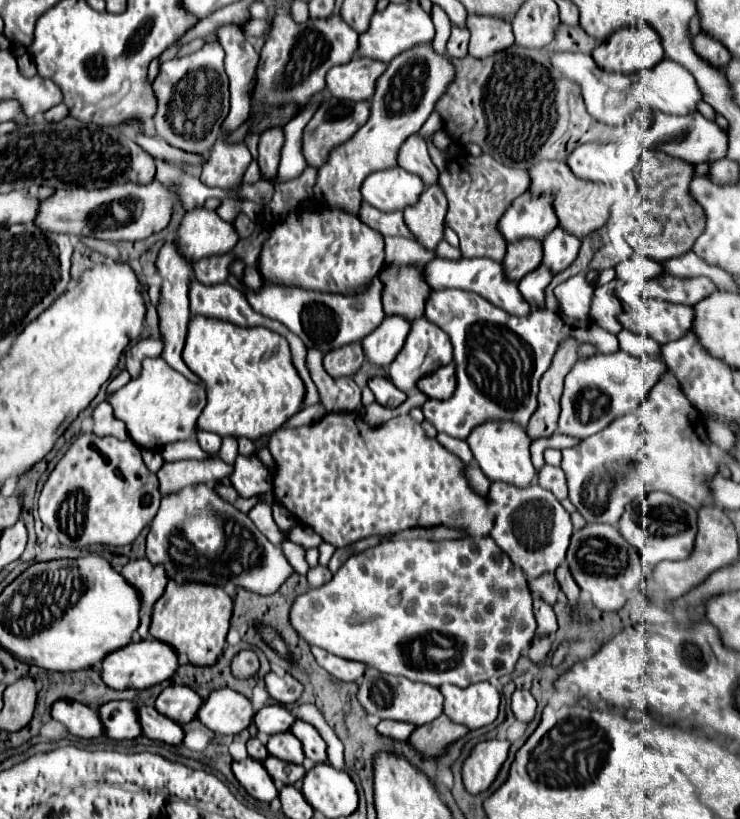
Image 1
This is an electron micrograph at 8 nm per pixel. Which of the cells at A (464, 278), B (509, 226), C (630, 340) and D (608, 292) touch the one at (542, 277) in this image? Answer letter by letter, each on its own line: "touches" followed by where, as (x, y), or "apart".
A: touches (525, 297)
B: apart
C: apart
D: apart

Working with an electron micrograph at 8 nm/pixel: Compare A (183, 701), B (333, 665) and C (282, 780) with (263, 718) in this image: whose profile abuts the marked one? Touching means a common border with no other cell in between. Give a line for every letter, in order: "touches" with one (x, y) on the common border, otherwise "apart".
A: apart
B: apart
C: apart

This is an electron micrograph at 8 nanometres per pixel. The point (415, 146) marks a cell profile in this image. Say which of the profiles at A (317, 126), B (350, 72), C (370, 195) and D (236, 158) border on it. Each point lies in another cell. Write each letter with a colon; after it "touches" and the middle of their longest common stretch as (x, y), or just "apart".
A: apart
B: apart
C: touches (412, 174)
D: apart

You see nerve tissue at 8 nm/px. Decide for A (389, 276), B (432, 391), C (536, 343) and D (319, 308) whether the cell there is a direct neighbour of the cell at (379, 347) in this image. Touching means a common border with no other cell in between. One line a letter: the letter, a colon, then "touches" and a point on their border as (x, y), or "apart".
A: touches (400, 315)
B: apart
C: apart
D: touches (374, 328)

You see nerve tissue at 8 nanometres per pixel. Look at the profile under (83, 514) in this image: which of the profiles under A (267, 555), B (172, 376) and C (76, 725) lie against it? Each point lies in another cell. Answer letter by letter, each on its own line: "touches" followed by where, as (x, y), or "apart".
A: touches (157, 510)
B: touches (135, 442)
C: apart

